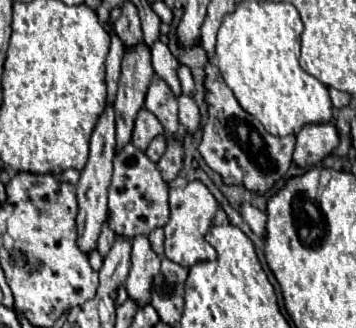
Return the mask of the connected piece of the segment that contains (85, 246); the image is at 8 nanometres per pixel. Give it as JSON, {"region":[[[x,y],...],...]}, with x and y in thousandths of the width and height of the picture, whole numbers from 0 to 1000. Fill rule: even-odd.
{"region":[[[298,314],[292,345],[281,351],[270,393],[258,405],[253,430],[253,479],[242,509],[225,527],[225,552],[213,558],[213,588],[219,588],[219,747],[236,771],[253,771],[270,753],[270,729],[281,710],[287,680],[303,662],[303,570],[309,570],[309,540],[315,540],[315,485],[320,485],[320,454],[326,454],[326,405],[320,405],[320,326]]]}

